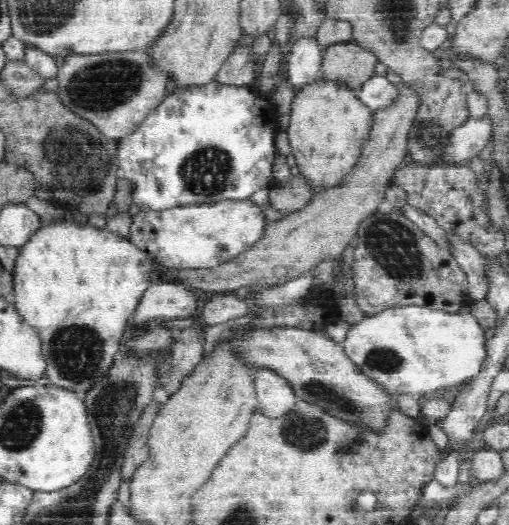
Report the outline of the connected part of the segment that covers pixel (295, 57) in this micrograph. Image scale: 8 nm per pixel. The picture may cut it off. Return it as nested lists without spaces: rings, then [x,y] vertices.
[[[302,37],[292,45],[287,59],[287,79],[296,94],[306,82],[320,77],[324,49],[315,37]]]

